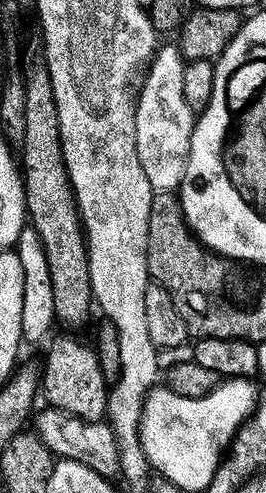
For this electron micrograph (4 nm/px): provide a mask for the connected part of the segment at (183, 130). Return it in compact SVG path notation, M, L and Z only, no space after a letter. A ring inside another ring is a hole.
M160 45L146 67L145 77L137 90L135 104L137 160L141 160L141 168L149 179L152 191L159 193L160 190L163 196L178 191L185 176L189 144L197 117L189 108L189 104L185 104L184 65L185 59L178 45Z

